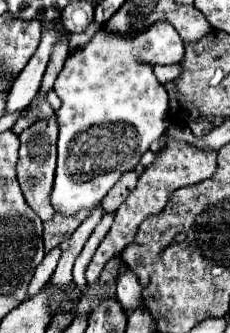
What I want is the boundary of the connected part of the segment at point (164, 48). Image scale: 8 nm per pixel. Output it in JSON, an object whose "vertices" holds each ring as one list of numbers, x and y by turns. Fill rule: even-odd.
{"vertices":[[157,23,147,31,139,33,137,37,121,37,109,33,107,29,101,29,85,49,67,57,53,87,63,101,61,109,55,113,59,121,59,157,51,191,51,205,55,213,63,217,73,217,81,211,91,211,93,207,97,207,101,199,109,193,109,189,117,183,117,179,123,175,123,171,135,169,149,145,163,135,163,131,169,127,169,99,165,87,157,81,151,67,179,63,181,59,183,39,167,23]]}

